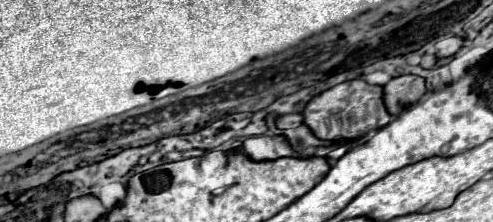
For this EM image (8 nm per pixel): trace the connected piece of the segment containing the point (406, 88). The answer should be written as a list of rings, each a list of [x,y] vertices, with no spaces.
[[[397,76],[383,86],[383,102],[391,116],[397,116],[405,106],[419,102],[425,94],[425,80],[421,76]]]

